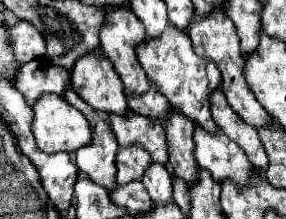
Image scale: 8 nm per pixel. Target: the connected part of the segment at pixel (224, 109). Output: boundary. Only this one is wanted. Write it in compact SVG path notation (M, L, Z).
M215 90L211 94L211 114L213 114L213 120L217 122L217 126L225 132L227 138L231 138L233 142L237 142L241 146L241 150L249 156L249 160L261 170L265 172L267 170L267 154L265 154L265 148L257 136L257 130L249 124L245 124L233 110L231 106L227 104L225 100L225 94L221 90Z

